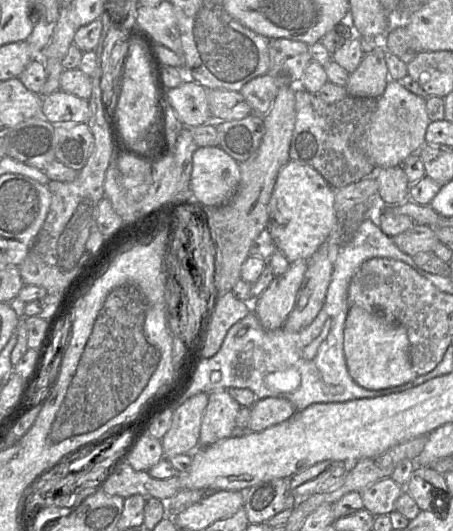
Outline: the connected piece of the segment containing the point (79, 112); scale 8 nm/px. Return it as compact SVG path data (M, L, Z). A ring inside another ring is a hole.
M58 89L43 97L41 115L51 123L87 123L89 101Z

